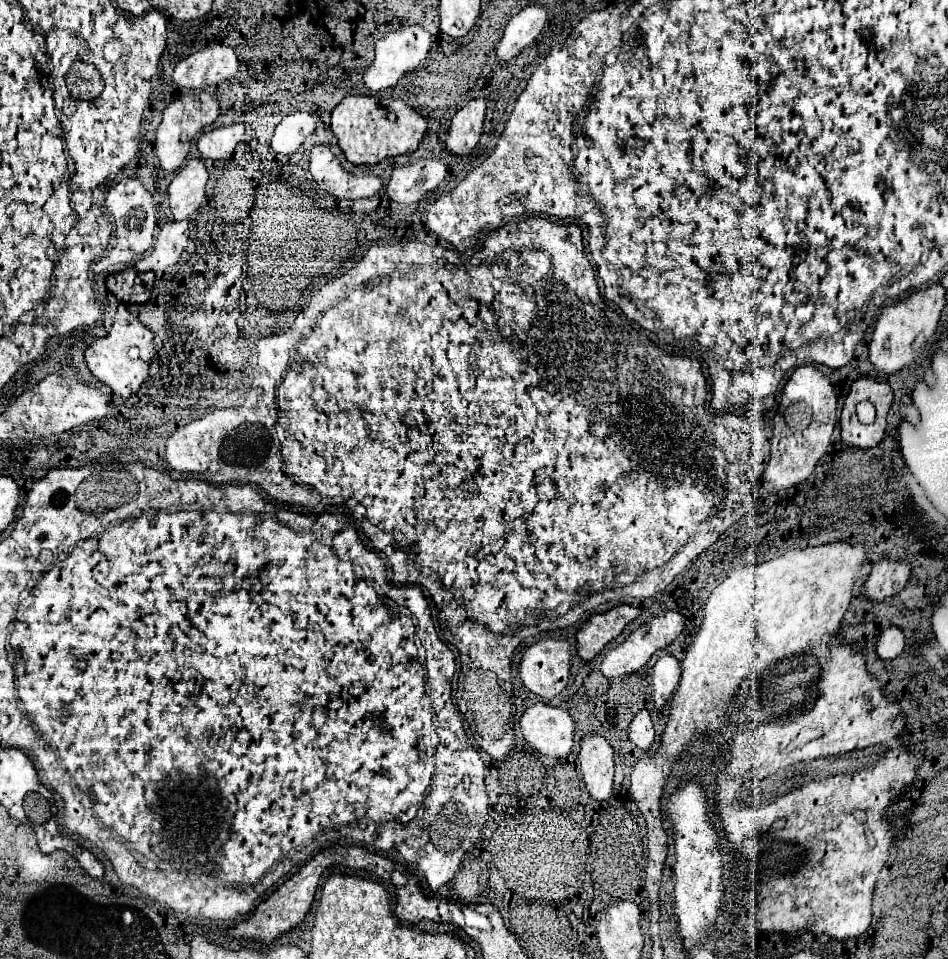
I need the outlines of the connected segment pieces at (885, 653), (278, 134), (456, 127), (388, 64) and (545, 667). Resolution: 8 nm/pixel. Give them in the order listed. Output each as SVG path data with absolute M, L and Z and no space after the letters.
M899 627L885 629L877 639L877 657L881 661L895 659L903 651L903 631Z
M295 111L283 117L281 123L277 125L271 139L271 147L277 153L291 155L313 131L315 131L315 117L305 111Z
M475 99L457 111L457 115L451 119L447 127L447 135L443 143L445 151L461 157L461 155L469 155L475 149L483 133L485 107L487 107L485 99Z
M407 25L397 35L385 35L375 45L375 61L365 69L365 87L387 89L401 81L403 67L411 61L425 61L431 49L431 33L421 25Z
M543 639L531 645L519 663L523 685L543 699L553 699L567 685L569 657L569 645L563 639Z

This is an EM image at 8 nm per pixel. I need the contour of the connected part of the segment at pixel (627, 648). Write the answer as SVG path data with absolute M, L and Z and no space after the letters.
M665 611L665 613L659 613L657 617L653 617L651 621L643 623L639 629L635 629L621 645L617 645L615 649L611 649L603 663L601 663L601 673L605 677L621 677L621 675L629 675L629 673L635 673L639 671L641 667L647 665L647 661L651 659L651 655L659 649L665 649L667 645L671 645L677 635L681 635L685 629L685 619L683 615L675 613L675 611Z

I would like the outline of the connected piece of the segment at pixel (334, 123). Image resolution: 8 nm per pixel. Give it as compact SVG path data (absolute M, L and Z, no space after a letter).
M365 95L345 97L331 113L331 131L337 137L345 159L353 165L375 165L385 157L413 153L427 129L427 121L403 101L395 101L395 121L389 121L381 111L381 101Z

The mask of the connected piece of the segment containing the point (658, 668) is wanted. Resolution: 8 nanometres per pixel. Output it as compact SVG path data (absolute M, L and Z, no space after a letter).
M663 653L653 667L653 697L655 697L655 709L659 713L663 713L665 707L669 705L669 699L675 693L679 677L681 677L679 661L673 655Z

